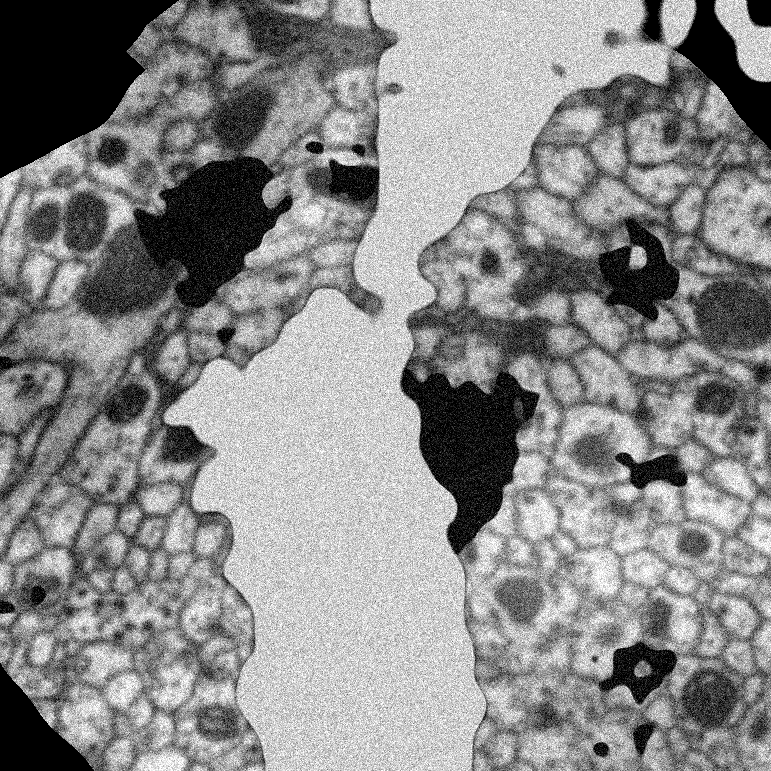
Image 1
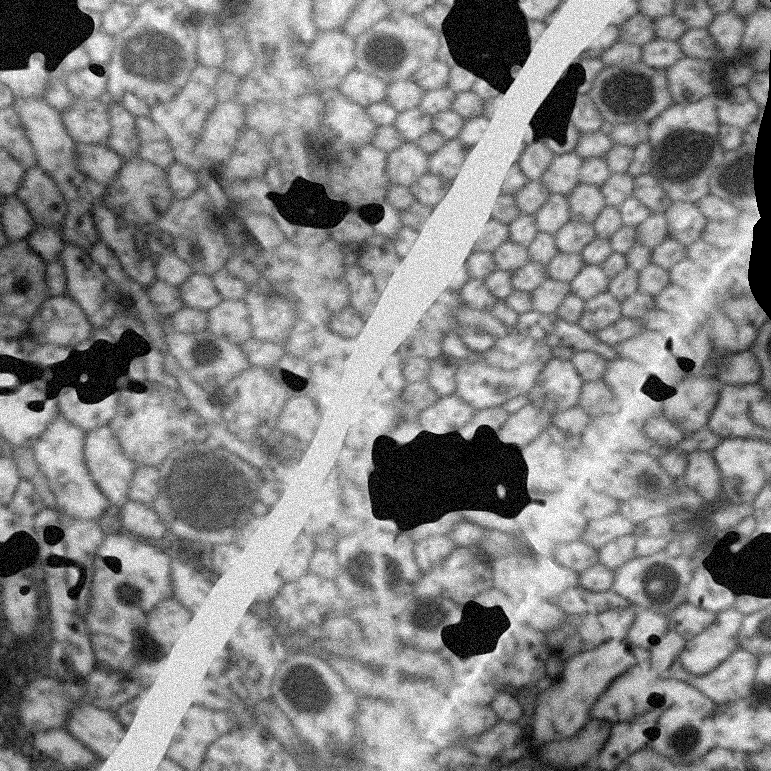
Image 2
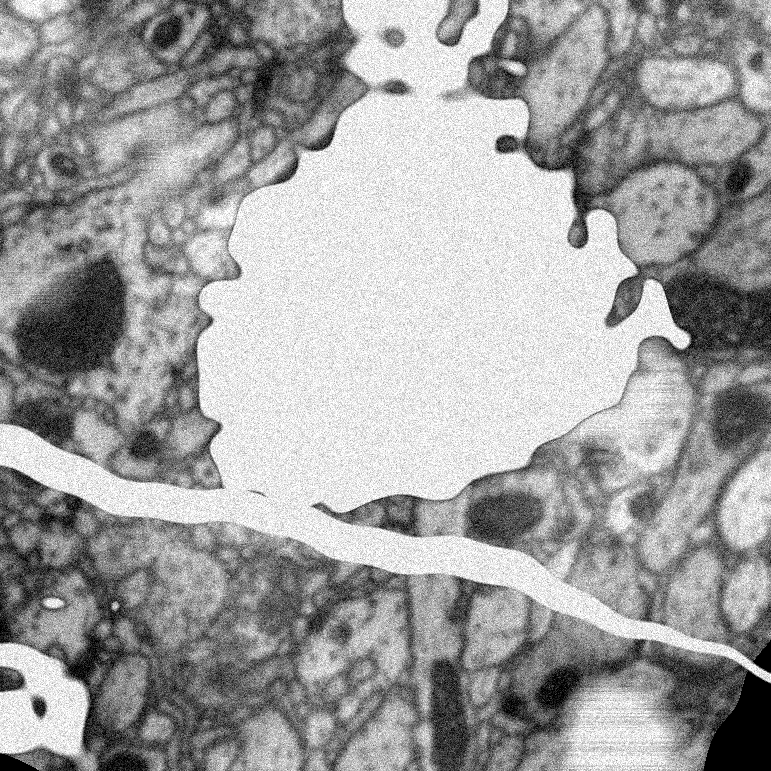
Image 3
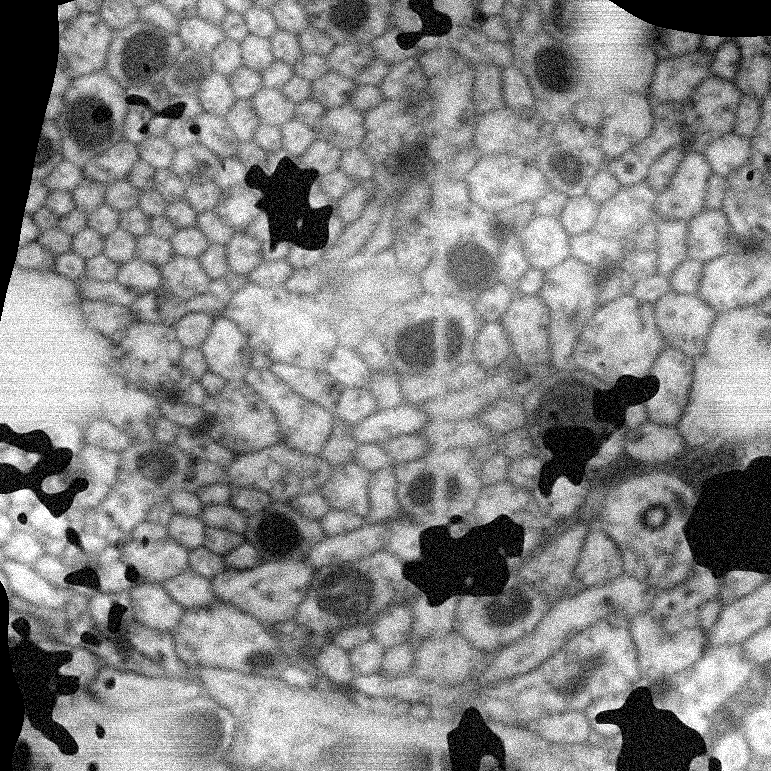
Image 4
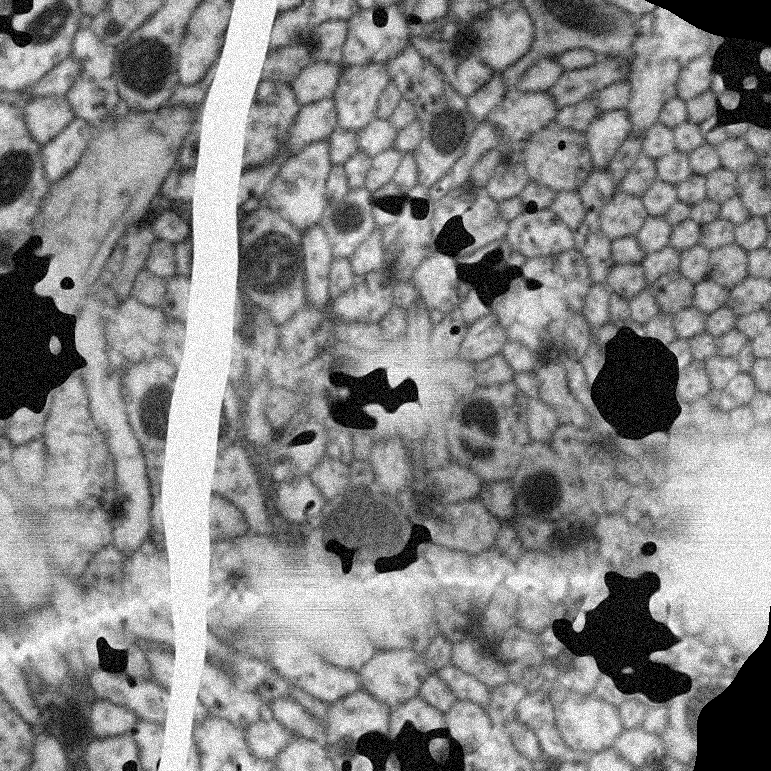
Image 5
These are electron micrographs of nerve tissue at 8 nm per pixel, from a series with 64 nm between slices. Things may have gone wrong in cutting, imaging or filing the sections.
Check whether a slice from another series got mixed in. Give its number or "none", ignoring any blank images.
3

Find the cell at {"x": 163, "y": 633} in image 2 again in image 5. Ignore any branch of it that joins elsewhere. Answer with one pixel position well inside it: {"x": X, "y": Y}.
{"x": 216, "y": 519}

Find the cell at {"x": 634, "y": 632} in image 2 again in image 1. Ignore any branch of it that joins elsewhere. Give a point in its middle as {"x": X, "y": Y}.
{"x": 56, "y": 511}

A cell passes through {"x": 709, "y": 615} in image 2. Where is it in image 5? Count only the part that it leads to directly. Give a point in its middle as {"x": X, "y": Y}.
{"x": 325, "y": 42}

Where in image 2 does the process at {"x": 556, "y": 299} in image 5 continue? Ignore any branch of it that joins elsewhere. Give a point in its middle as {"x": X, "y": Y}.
{"x": 511, "y": 370}

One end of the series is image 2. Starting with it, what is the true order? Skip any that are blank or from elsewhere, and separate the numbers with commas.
2, 5, 4, 1

